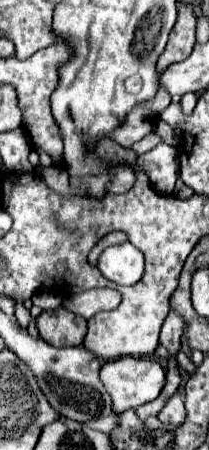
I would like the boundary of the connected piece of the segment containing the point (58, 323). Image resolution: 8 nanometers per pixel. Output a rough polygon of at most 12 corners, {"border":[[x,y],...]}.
{"border":[[64,307],[36,317],[40,337],[54,347],[78,347],[86,319]]}

